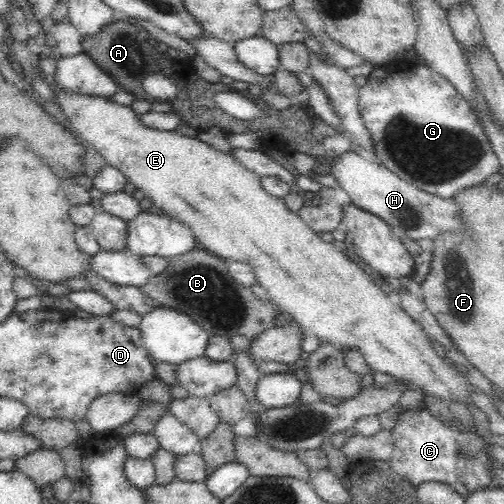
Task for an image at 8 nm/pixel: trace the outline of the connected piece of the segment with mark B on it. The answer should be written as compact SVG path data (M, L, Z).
M194 248L178 255L176 260L168 264L166 272L160 276L151 276L140 289L152 297L158 306L188 314L210 336L243 334L252 341L258 334L274 327L274 318L281 312L274 302L258 299L251 287L237 283L230 275L225 259L214 256L213 252L204 248Z

